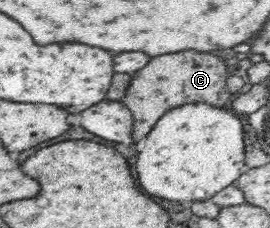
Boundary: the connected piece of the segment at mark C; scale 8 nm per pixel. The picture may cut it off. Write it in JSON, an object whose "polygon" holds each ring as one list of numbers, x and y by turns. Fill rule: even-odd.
{"polygon":[[194,50,186,52,176,52,176,54,162,54,158,58,152,58,148,66,144,66,132,80,126,96,123,98,124,104,133,114,133,134,134,142,144,138,152,126,166,114,166,110,174,107,184,106,190,102,206,103,214,107,222,107,235,95,226,86,228,80,227,62,231,58,220,58,229,56,212,52,210,54,200,54]]}

